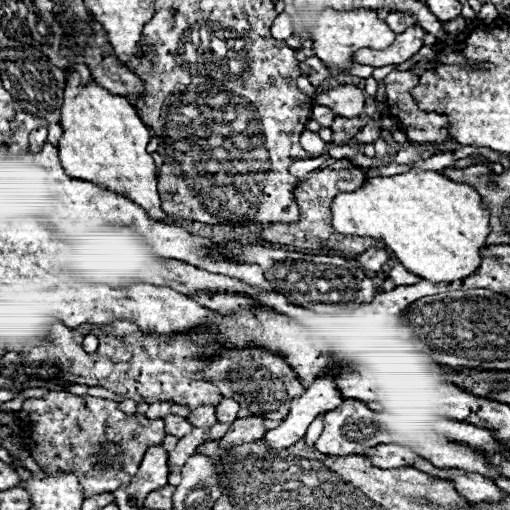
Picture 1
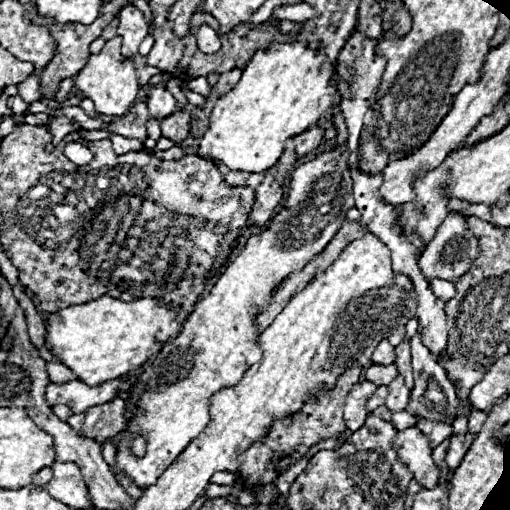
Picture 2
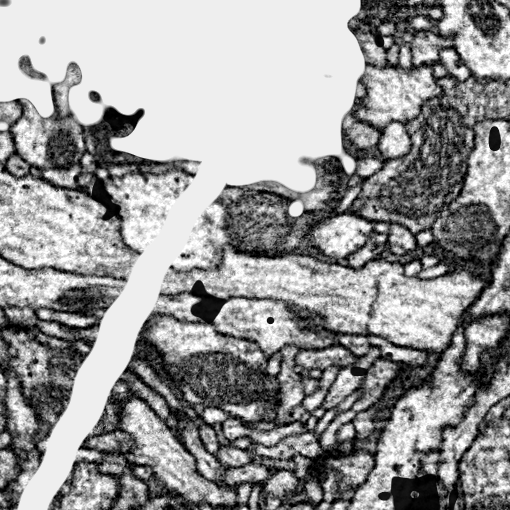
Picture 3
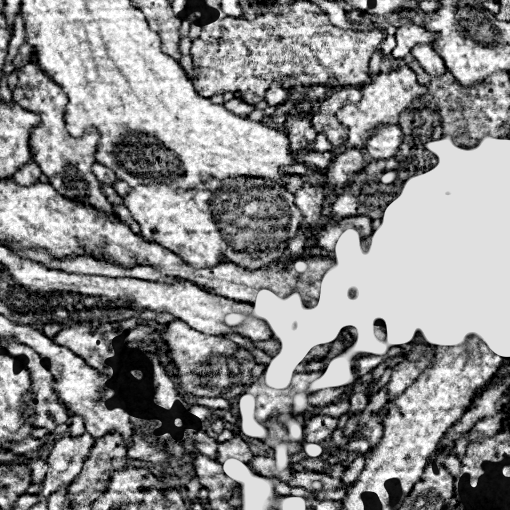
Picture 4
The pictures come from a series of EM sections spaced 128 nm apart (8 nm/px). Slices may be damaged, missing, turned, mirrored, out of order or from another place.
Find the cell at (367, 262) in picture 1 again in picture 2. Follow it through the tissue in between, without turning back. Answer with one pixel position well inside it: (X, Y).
(310, 142)

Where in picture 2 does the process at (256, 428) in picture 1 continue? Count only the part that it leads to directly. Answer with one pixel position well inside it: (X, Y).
(404, 356)

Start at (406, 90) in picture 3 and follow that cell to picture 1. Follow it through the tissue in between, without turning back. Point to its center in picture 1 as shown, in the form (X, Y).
(337, 35)

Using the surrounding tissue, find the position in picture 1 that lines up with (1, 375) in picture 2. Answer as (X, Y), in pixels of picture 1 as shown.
(36, 79)

